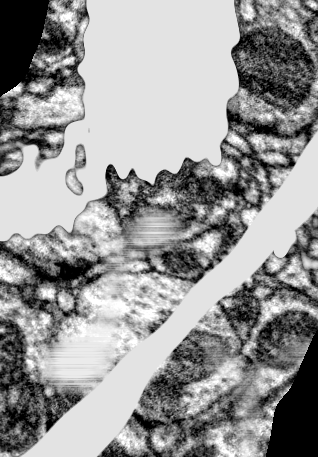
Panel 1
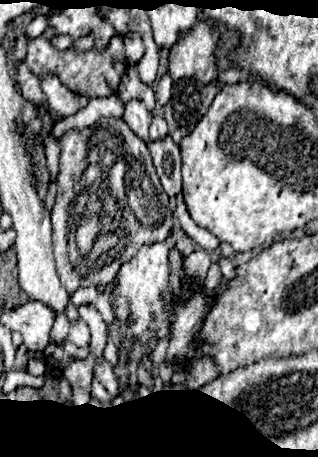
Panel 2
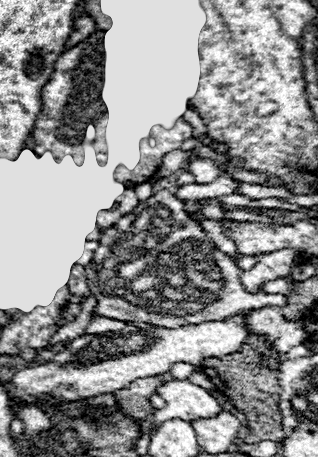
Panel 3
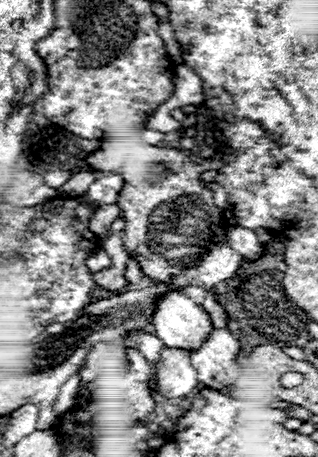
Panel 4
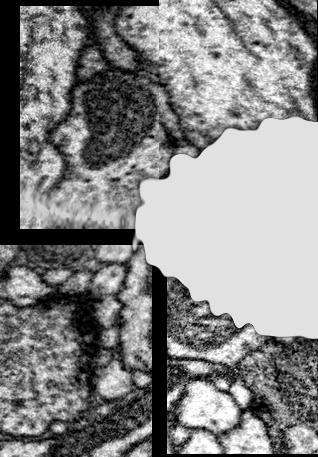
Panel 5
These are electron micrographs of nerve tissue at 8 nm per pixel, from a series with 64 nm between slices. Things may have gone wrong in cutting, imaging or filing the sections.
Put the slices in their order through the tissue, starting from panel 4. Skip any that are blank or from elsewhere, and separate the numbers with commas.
4, 5, 3, 2, 1

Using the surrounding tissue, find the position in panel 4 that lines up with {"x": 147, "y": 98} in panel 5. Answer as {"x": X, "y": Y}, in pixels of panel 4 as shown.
{"x": 130, "y": 13}

